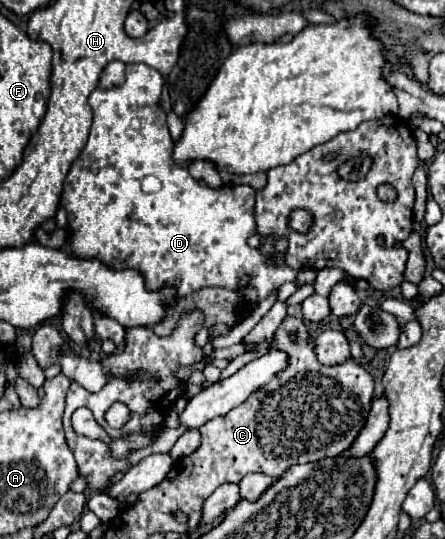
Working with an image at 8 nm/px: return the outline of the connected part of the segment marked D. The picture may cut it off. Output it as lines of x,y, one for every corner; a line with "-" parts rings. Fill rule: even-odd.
132,63
126,65
126,81
120,87
106,91
96,89
90,95
88,103
94,113
90,137
72,163
60,197
60,205
68,213
70,249
74,253
86,253
86,259
100,259
114,269
130,267
142,271
148,289
160,289
170,283
176,287
178,297
186,297
202,287
236,289
240,277
248,277
258,291
258,299
264,301
282,283
294,281
296,271
286,263
266,265
266,257
258,249
248,247
246,239
256,233
256,191
250,185
222,185
220,189
212,189
208,183
194,179
184,167
176,165
172,159
174,143
166,125
166,113
160,107
162,87
164,77
156,69
144,63

